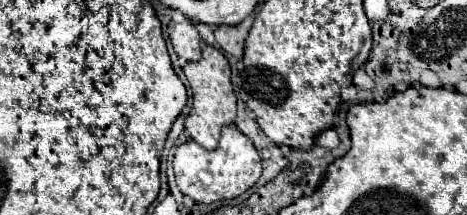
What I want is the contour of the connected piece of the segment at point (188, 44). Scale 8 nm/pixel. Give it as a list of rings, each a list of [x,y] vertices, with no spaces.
[[[173,22],[169,24],[167,32],[175,52],[183,62],[201,58],[201,36],[191,22]]]

